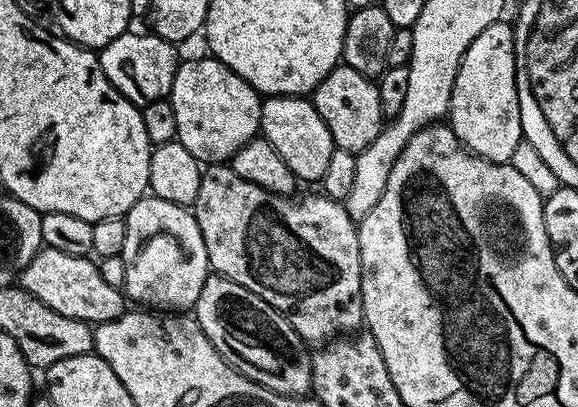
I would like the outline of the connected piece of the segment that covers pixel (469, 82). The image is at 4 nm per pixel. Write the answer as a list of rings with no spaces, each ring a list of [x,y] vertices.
[[[500,19],[489,27],[485,27],[463,53],[457,79],[454,81],[447,121],[451,130],[467,149],[470,149],[475,156],[487,158],[493,162],[503,164],[510,162],[513,151],[522,144],[520,100],[517,99],[516,89],[515,31],[508,20]]]

